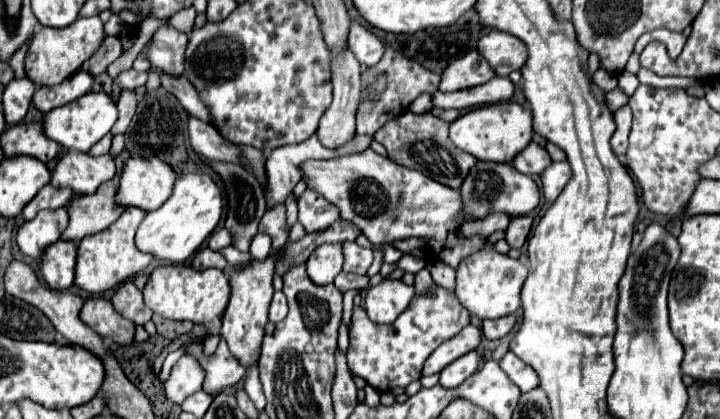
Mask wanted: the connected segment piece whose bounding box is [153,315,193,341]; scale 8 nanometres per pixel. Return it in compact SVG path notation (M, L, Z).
M155 315L153 321L157 325L157 333L163 335L165 339L169 339L169 341L179 337L179 335L185 335L185 333L189 333L193 329L191 321L171 321L171 319L163 319L159 315Z

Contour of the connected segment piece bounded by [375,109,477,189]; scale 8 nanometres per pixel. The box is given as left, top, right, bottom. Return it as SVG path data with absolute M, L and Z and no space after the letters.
M407 109L403 117L395 117L395 121L387 121L387 125L383 125L383 129L375 133L375 141L379 141L387 149L387 157L391 161L411 167L415 171L421 171L423 175L453 189L459 189L459 185L463 183L463 177L467 177L469 169L477 163L473 155L461 149L455 149L455 145L451 145L449 123L441 121L431 113L415 115Z

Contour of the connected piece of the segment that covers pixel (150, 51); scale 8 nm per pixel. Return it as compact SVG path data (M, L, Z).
M169 23L161 25L147 47L147 59L151 67L161 69L169 77L183 75L183 57L187 49L187 35L171 27Z

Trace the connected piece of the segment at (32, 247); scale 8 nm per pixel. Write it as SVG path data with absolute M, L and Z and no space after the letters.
M65 207L57 211L47 211L47 209L39 211L31 221L25 221L19 227L17 245L25 255L39 259L47 245L61 239L61 233L65 227L67 227Z

